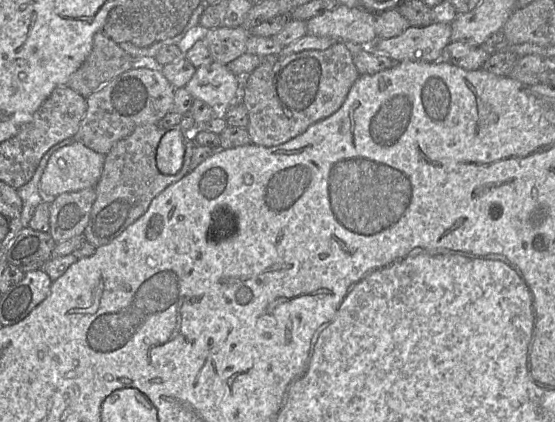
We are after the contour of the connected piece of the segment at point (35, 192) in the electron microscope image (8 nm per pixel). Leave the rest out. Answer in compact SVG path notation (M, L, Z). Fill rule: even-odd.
M47 151L40 160L40 163L30 181L16 189L22 200L21 223L23 227L29 227L29 221L32 218L36 207L41 202L51 204L55 199L54 196L48 196L40 190L40 178L52 154L53 153Z

